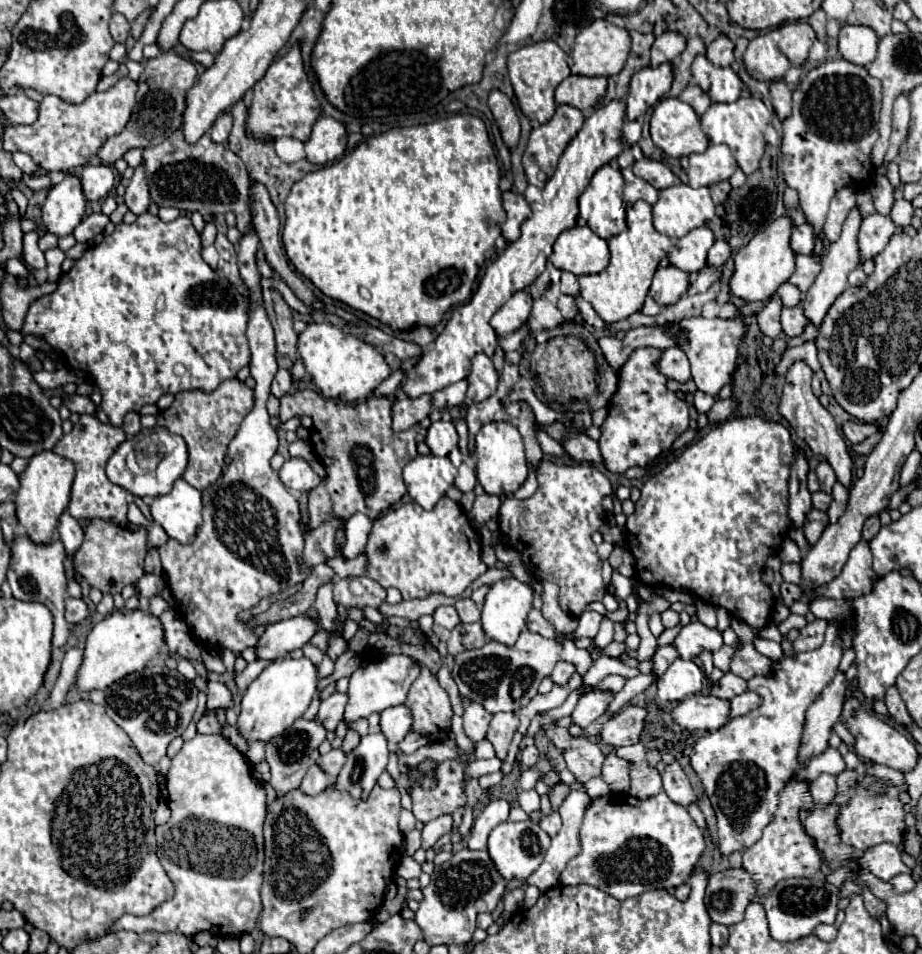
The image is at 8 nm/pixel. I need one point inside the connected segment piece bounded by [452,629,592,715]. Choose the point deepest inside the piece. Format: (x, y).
(502, 679)

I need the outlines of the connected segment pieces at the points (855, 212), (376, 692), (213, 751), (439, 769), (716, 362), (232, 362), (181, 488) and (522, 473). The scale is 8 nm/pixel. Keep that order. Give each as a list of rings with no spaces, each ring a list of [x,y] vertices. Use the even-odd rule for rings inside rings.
[[[852,207],[852,211],[848,213],[846,221],[844,221],[844,227],[842,227],[842,235],[838,241],[834,241],[830,245],[830,249],[826,251],[824,259],[822,259],[822,271],[818,273],[814,285],[808,289],[806,293],[806,301],[804,301],[804,313],[808,317],[808,321],[812,321],[814,325],[820,325],[828,307],[834,303],[834,299],[848,287],[848,273],[852,269],[856,269],[860,265],[860,253],[858,253],[858,231],[860,231],[860,223],[862,223],[862,213],[858,207]]]
[[[378,655],[378,657],[372,657],[370,661],[362,661],[360,667],[350,677],[350,689],[348,689],[350,699],[346,705],[344,719],[352,723],[360,717],[368,717],[370,713],[382,713],[392,705],[404,703],[418,675],[420,675],[420,667],[408,655]]]
[[[196,735],[190,741],[184,741],[180,753],[172,759],[172,767],[166,777],[168,787],[168,807],[172,817],[166,825],[156,827],[158,839],[158,859],[168,873],[170,881],[174,883],[174,897],[152,915],[136,917],[136,915],[122,915],[114,921],[108,929],[112,931],[160,931],[160,933],[180,933],[194,937],[200,931],[208,931],[218,937],[240,937],[250,933],[256,927],[256,919],[262,913],[260,901],[260,885],[262,885],[262,865],[264,865],[264,839],[262,839],[262,825],[266,819],[266,791],[262,785],[254,783],[252,767],[248,759],[222,735]],[[182,823],[186,829],[172,829],[174,825]],[[204,875],[218,877],[218,879],[202,879]]]
[[[440,761],[432,769],[436,785],[432,789],[422,787],[424,773],[418,767],[406,767],[406,779],[410,783],[412,813],[418,821],[428,823],[444,813],[454,813],[466,805],[464,793],[464,767],[458,761]]]
[[[692,317],[682,319],[678,323],[672,323],[668,327],[662,327],[662,331],[676,339],[680,349],[688,355],[692,365],[692,377],[700,391],[716,397],[718,391],[732,379],[732,373],[736,369],[738,359],[738,345],[742,341],[742,335],[746,331],[746,325],[740,319],[704,319],[704,317]]]
[[[150,211],[138,215],[138,219],[132,225],[120,223],[116,225],[114,233],[106,235],[102,239],[102,243],[90,247],[84,251],[84,255],[76,261],[76,265],[64,273],[58,281],[58,289],[50,295],[44,295],[40,299],[36,299],[30,309],[28,315],[24,319],[22,325],[22,333],[24,335],[34,335],[34,337],[42,337],[52,349],[60,351],[66,359],[66,365],[70,369],[82,369],[86,371],[92,379],[96,379],[96,385],[102,393],[102,409],[106,411],[108,419],[112,425],[120,427],[124,421],[124,415],[128,411],[140,411],[142,405],[146,403],[156,403],[164,393],[180,393],[180,391],[190,391],[190,389],[200,389],[206,393],[212,393],[222,381],[236,377],[236,373],[246,367],[250,363],[250,349],[248,349],[248,337],[246,337],[246,327],[248,327],[248,319],[250,319],[250,303],[246,297],[242,297],[238,293],[238,289],[224,279],[218,271],[214,271],[204,259],[202,259],[202,249],[200,249],[200,235],[194,229],[190,217],[180,215],[178,219],[164,223],[158,215],[152,215]]]
[[[176,479],[174,489],[168,495],[154,497],[150,511],[152,519],[164,527],[168,537],[180,543],[190,543],[202,523],[200,491],[184,479]]]
[[[504,421],[486,423],[476,435],[474,453],[476,453],[476,477],[488,495],[510,497],[528,477],[524,443],[518,429],[512,423],[504,423]]]

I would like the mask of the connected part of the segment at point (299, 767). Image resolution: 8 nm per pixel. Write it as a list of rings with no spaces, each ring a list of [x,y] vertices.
[[[296,719],[282,735],[278,737],[272,737],[268,743],[266,743],[266,761],[270,765],[270,785],[276,789],[278,795],[282,795],[284,791],[292,791],[300,785],[302,777],[306,775],[308,767],[312,763],[318,761],[320,753],[318,753],[318,747],[320,743],[326,739],[326,727],[322,721],[318,719]]]

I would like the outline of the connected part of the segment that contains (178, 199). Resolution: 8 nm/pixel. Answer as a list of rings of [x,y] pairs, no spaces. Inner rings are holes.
[[[174,131],[164,143],[144,149],[144,163],[150,197],[158,203],[158,207],[178,207],[180,211],[200,211],[202,215],[234,211],[238,231],[242,235],[252,231],[248,171],[236,153],[220,143],[212,143],[210,135],[204,135],[200,141],[190,145],[184,141],[180,131]]]

